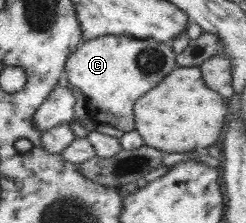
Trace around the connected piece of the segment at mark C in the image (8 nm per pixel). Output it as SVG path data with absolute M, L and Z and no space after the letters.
M103 35L95 39L82 41L76 50L71 52L64 68L67 70L70 87L77 87L86 98L87 107L90 110L90 118L93 122L106 124L128 132L131 129L135 129L135 121L133 121L133 105L135 105L135 101L143 93L153 89L176 66L176 53L168 43L159 43L153 39L139 41L139 39L132 37Z

